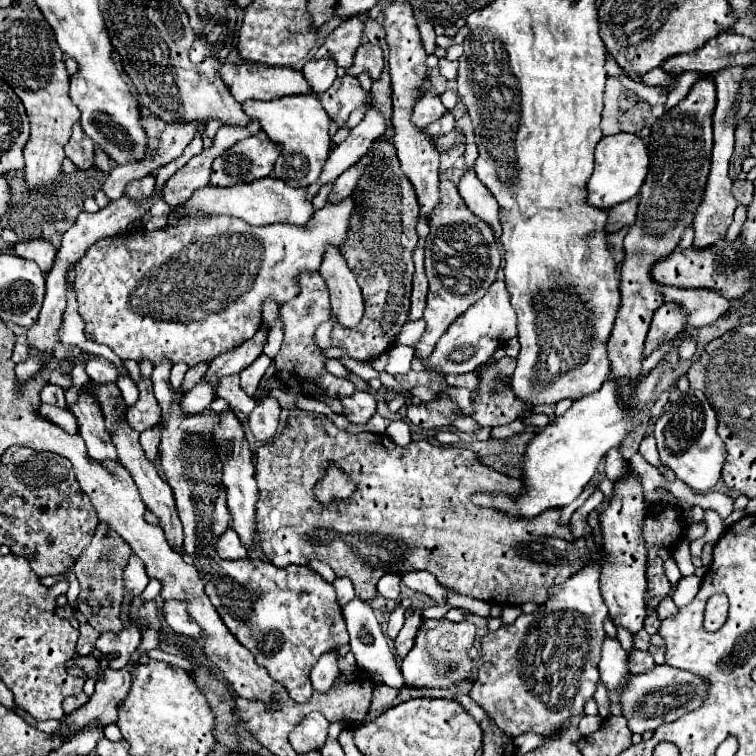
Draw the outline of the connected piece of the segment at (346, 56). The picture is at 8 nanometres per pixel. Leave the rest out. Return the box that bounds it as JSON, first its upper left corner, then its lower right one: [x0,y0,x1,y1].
[313,16,363,68]

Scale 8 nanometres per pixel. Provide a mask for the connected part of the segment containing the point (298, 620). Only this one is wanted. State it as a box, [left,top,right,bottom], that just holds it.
[151,360,349,702]

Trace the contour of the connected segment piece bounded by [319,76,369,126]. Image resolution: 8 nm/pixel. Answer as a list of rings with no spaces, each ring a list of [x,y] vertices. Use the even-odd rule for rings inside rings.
[[[343,76],[333,82],[333,86],[319,98],[325,112],[331,116],[331,120],[337,122],[337,126],[343,126],[349,118],[349,114],[355,108],[361,108],[367,104],[369,92],[365,92],[357,78]]]

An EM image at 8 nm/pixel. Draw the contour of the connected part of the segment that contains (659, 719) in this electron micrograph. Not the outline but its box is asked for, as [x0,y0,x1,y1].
[619,664,709,734]

